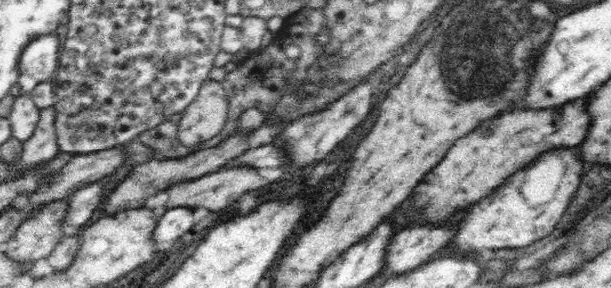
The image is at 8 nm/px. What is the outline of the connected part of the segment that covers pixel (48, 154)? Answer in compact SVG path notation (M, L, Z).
M55 106L41 109L40 120L33 136L23 145L21 160L16 171L23 170L29 165L50 161L60 155L59 143L55 132Z

